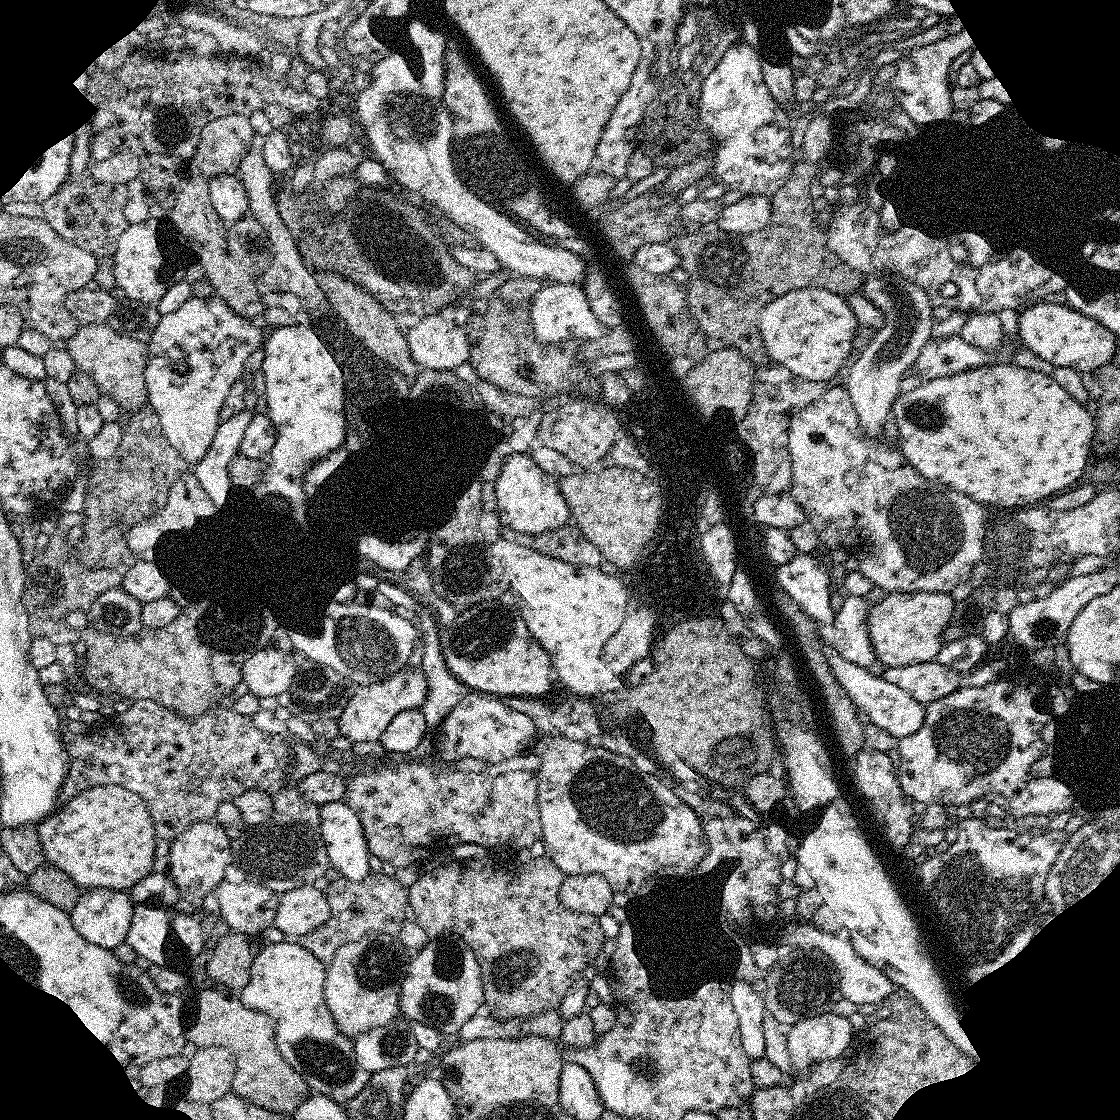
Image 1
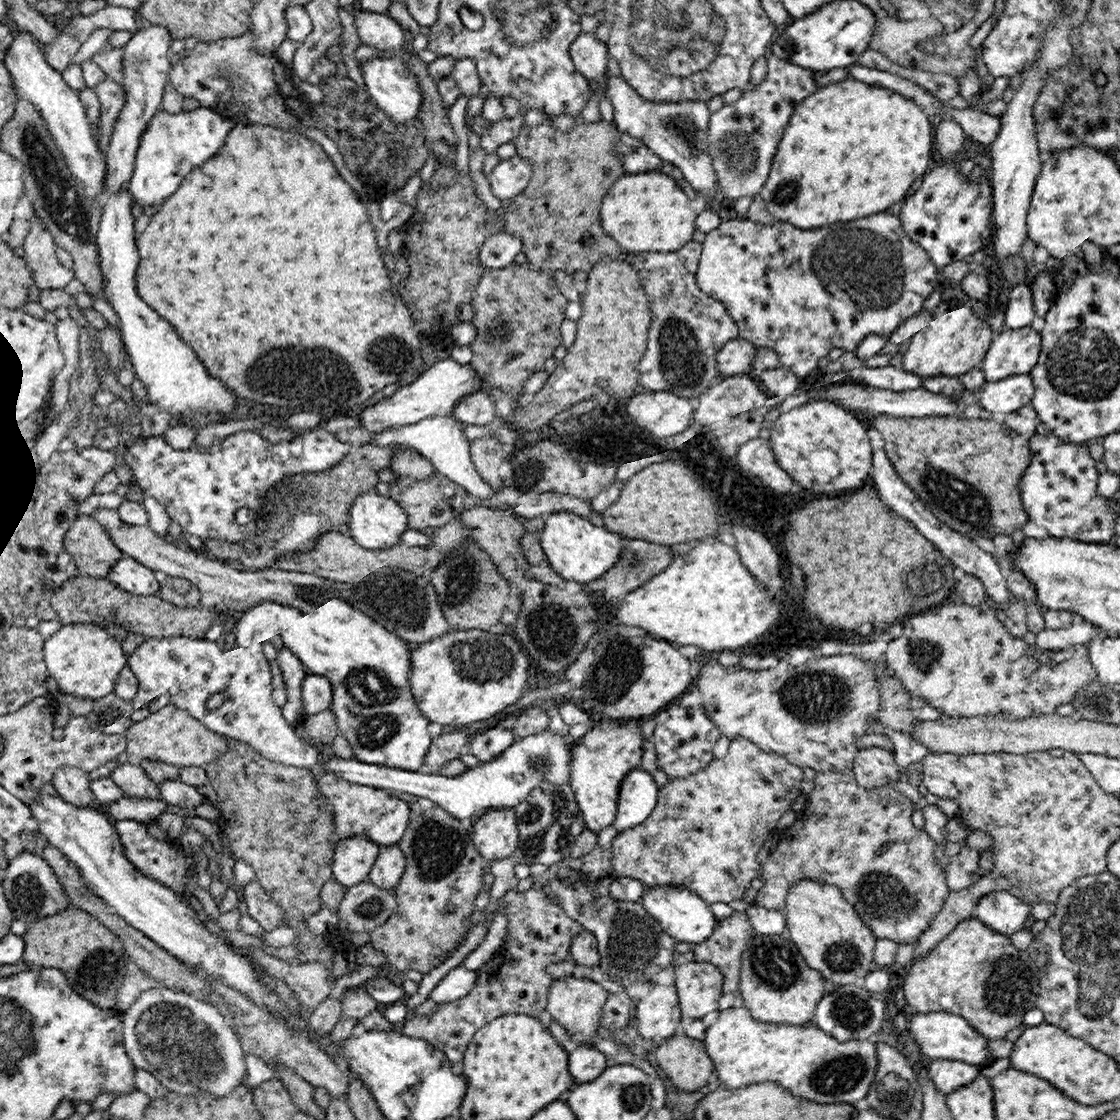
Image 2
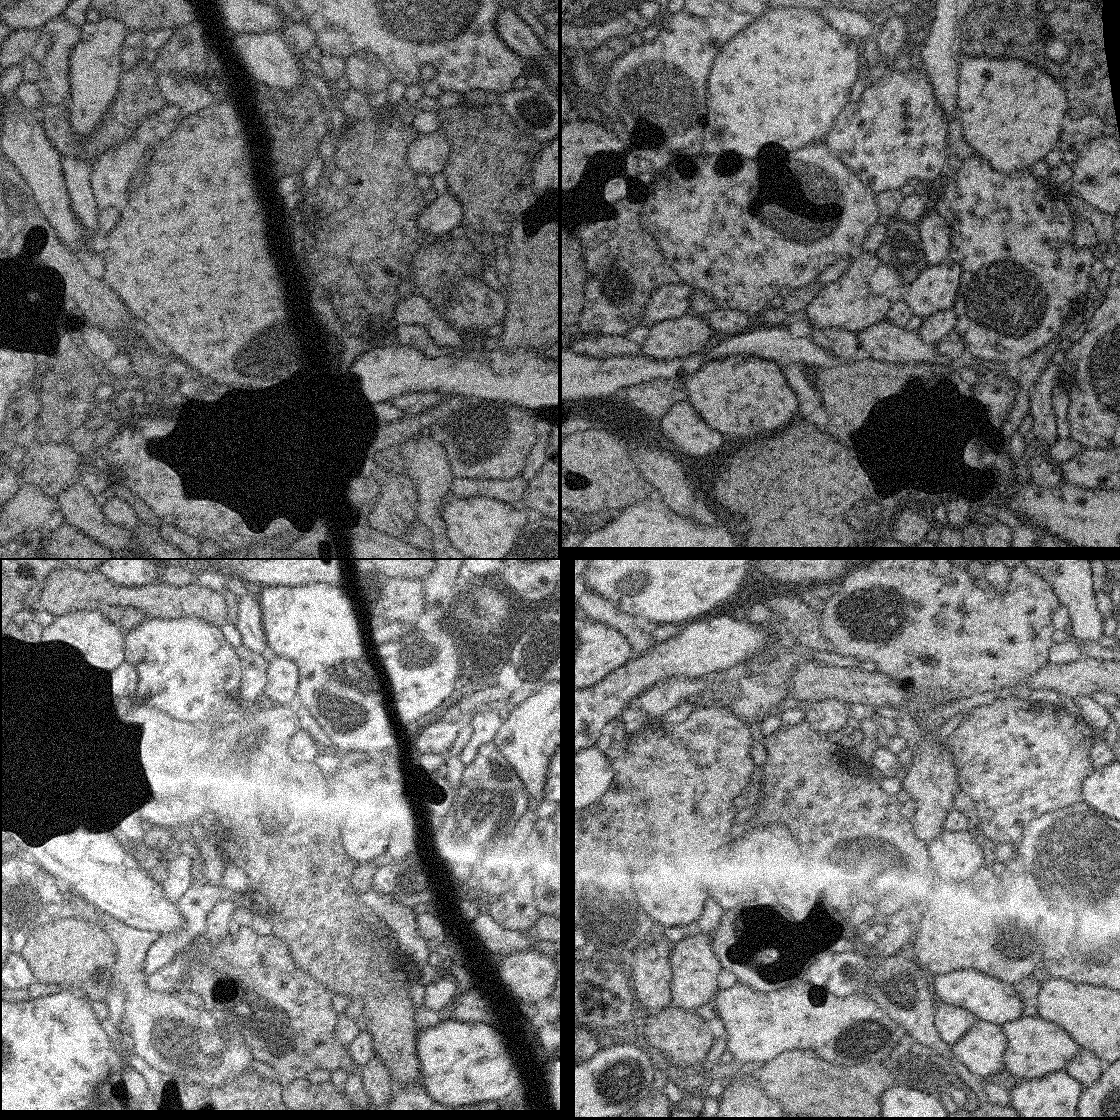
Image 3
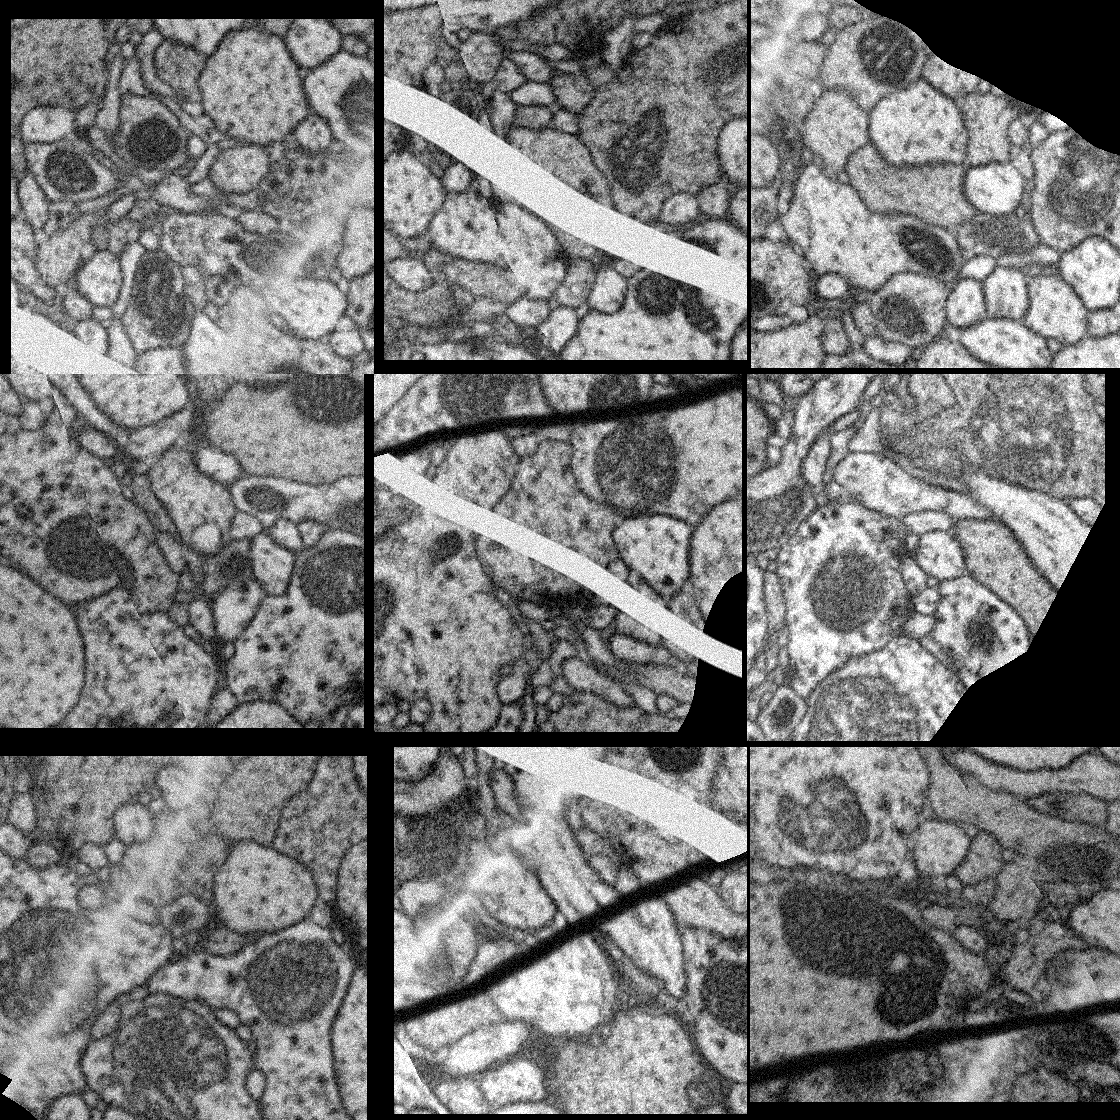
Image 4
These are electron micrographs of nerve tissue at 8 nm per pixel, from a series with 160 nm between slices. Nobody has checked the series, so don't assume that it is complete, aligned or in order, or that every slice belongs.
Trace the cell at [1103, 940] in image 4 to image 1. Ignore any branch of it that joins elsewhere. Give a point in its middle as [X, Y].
[530, 503]

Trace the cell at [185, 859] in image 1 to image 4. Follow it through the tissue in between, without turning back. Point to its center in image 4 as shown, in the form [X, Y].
[239, 170]

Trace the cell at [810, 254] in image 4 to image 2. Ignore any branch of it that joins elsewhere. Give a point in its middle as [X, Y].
[804, 1059]

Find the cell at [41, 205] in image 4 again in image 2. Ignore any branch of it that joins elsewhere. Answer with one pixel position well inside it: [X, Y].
[392, 864]

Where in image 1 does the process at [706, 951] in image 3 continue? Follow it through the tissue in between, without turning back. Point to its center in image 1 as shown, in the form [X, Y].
[304, 912]

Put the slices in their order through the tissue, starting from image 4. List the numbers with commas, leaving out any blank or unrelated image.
4, 3, 2, 1

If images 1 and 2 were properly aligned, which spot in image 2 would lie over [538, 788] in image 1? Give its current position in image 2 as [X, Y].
[764, 744]

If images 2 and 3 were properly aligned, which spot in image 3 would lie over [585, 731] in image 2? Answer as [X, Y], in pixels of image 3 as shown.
[516, 713]

